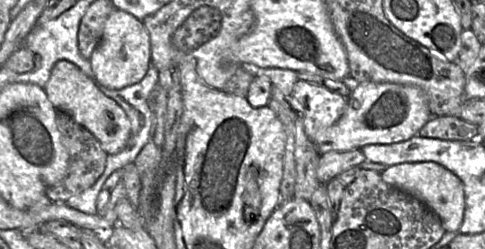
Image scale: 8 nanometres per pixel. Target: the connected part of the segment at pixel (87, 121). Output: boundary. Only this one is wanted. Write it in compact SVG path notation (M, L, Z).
M59 60L52 68L44 91L52 105L68 113L78 124L91 132L107 155L117 154L126 146L131 123L125 111L116 101L106 96L94 78L87 76L68 60Z

